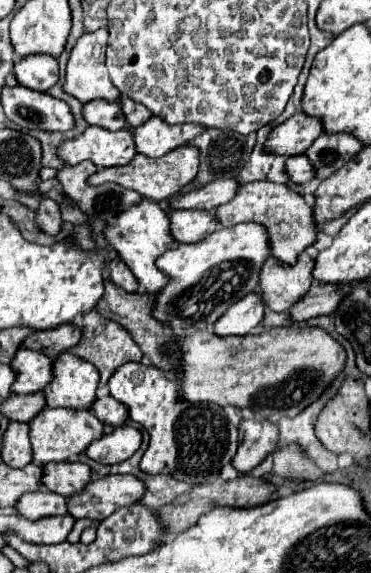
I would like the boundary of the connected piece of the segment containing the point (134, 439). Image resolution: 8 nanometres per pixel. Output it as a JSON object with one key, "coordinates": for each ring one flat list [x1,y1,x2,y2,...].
{"coordinates":[[118,426,112,434,104,434,102,438,94,440,86,450,86,456,100,462,100,464,118,464,130,458,142,442,142,434,130,426]]}

